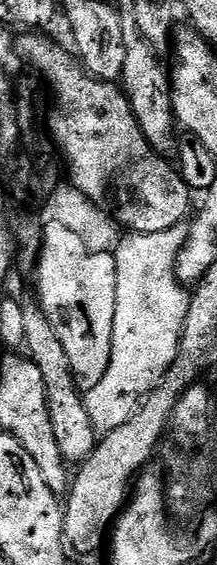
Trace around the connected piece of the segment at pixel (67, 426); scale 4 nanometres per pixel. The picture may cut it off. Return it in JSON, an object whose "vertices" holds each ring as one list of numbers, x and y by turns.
{"vertices":[[39,304,24,305,24,326,26,339,22,349,27,360,34,362,38,371,42,371,42,383,46,383,50,423,54,423,54,439,58,439,58,451,62,451,65,462,79,463,92,454,98,440,98,432,87,415,85,394,76,383,76,376,70,367,70,358,66,355,66,347,62,347,58,335,50,327,50,319,46,319]]}

